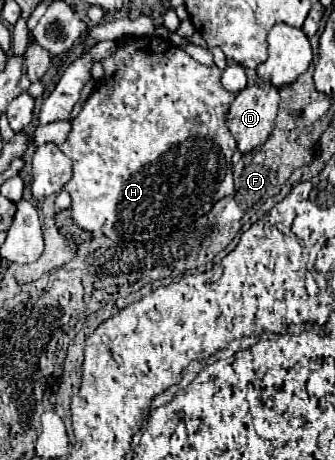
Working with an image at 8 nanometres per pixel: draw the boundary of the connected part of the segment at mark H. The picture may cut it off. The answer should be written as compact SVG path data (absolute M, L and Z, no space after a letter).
M128 37L120 41L118 51L102 61L106 75L100 79L102 83L96 85L94 93L88 97L88 101L82 105L82 111L76 115L72 121L72 131L68 133L66 141L60 145L60 151L66 153L72 159L72 169L74 169L74 179L64 185L64 191L72 197L72 219L78 227L86 231L100 231L112 241L150 241L152 237L164 237L172 231L184 229L190 223L194 223L198 217L206 215L216 201L222 197L230 195L234 191L232 183L232 153L236 151L236 141L232 139L224 113L228 111L228 105L234 101L234 93L226 91L220 83L222 71L218 67L206 67L194 61L186 51L178 49L176 45L162 41L158 37Z

